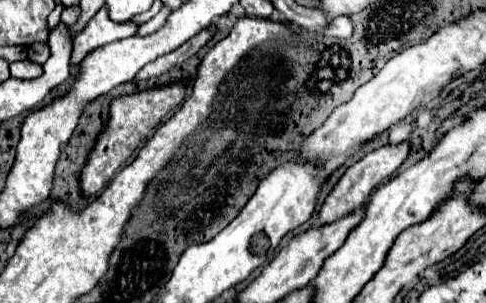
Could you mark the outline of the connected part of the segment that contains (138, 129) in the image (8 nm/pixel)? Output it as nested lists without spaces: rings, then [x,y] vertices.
[[[171,85],[171,87],[161,87],[153,91],[143,91],[143,93],[133,93],[133,95],[123,95],[111,101],[111,115],[109,115],[109,125],[105,131],[99,135],[95,149],[87,161],[87,165],[81,171],[81,187],[85,195],[95,195],[107,183],[115,177],[115,173],[121,169],[121,165],[129,159],[133,149],[153,131],[159,127],[161,119],[175,109],[185,97],[185,87],[183,85]]]

